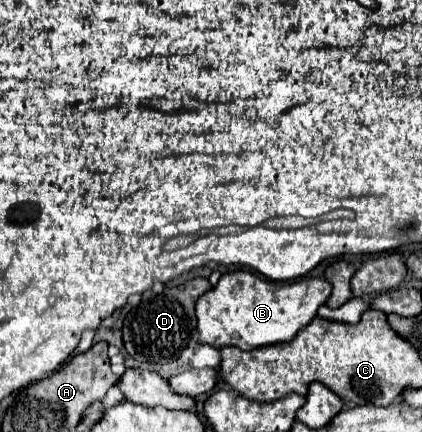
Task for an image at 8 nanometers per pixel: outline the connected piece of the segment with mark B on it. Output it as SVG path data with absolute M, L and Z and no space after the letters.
M248 270L224 274L216 288L196 302L198 342L214 348L238 346L252 350L278 342L290 342L298 330L308 326L316 310L326 304L332 286L324 278L302 278L296 282L268 282Z

